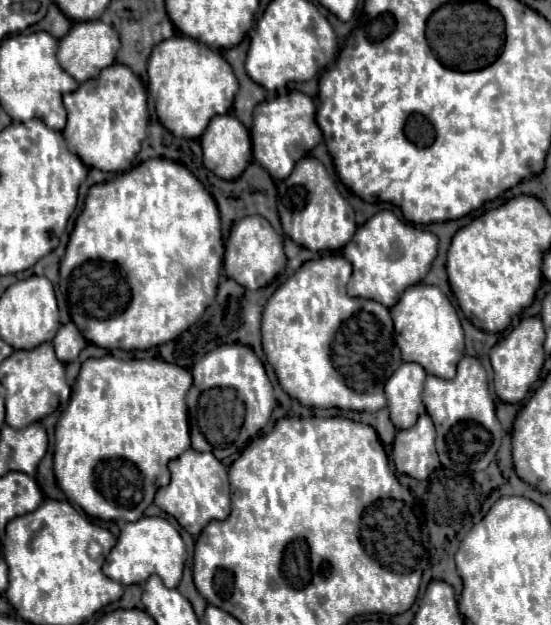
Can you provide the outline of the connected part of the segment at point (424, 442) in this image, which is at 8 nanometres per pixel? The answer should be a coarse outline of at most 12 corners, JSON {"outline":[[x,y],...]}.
{"outline":[[426,413],[398,431],[392,449],[396,469],[428,479],[440,465],[434,423]]}

